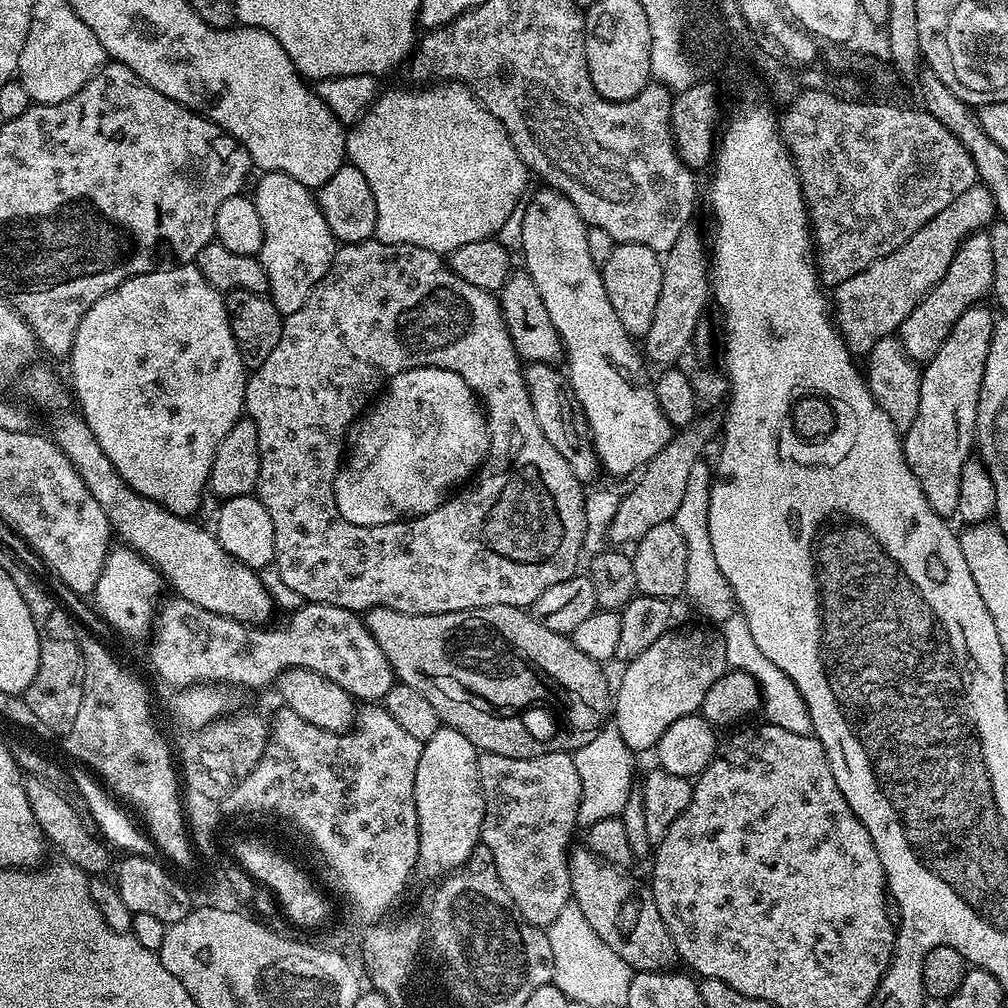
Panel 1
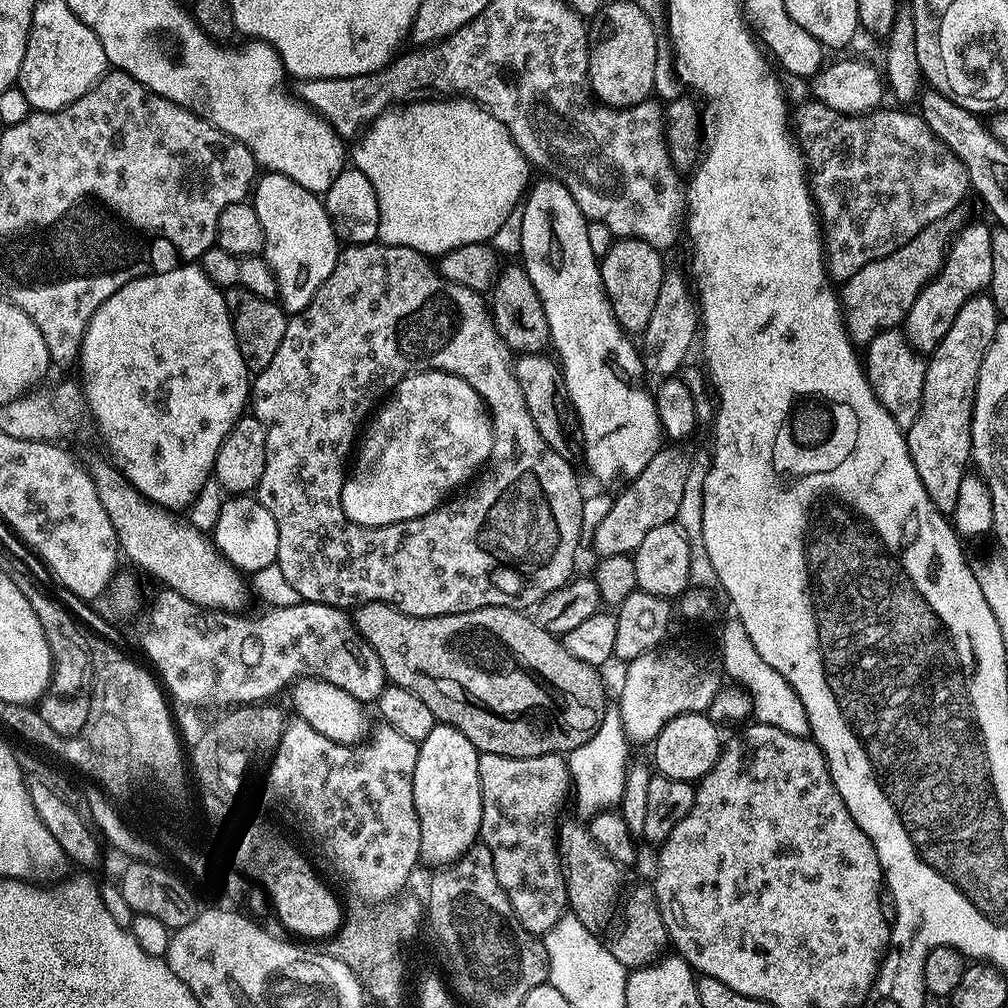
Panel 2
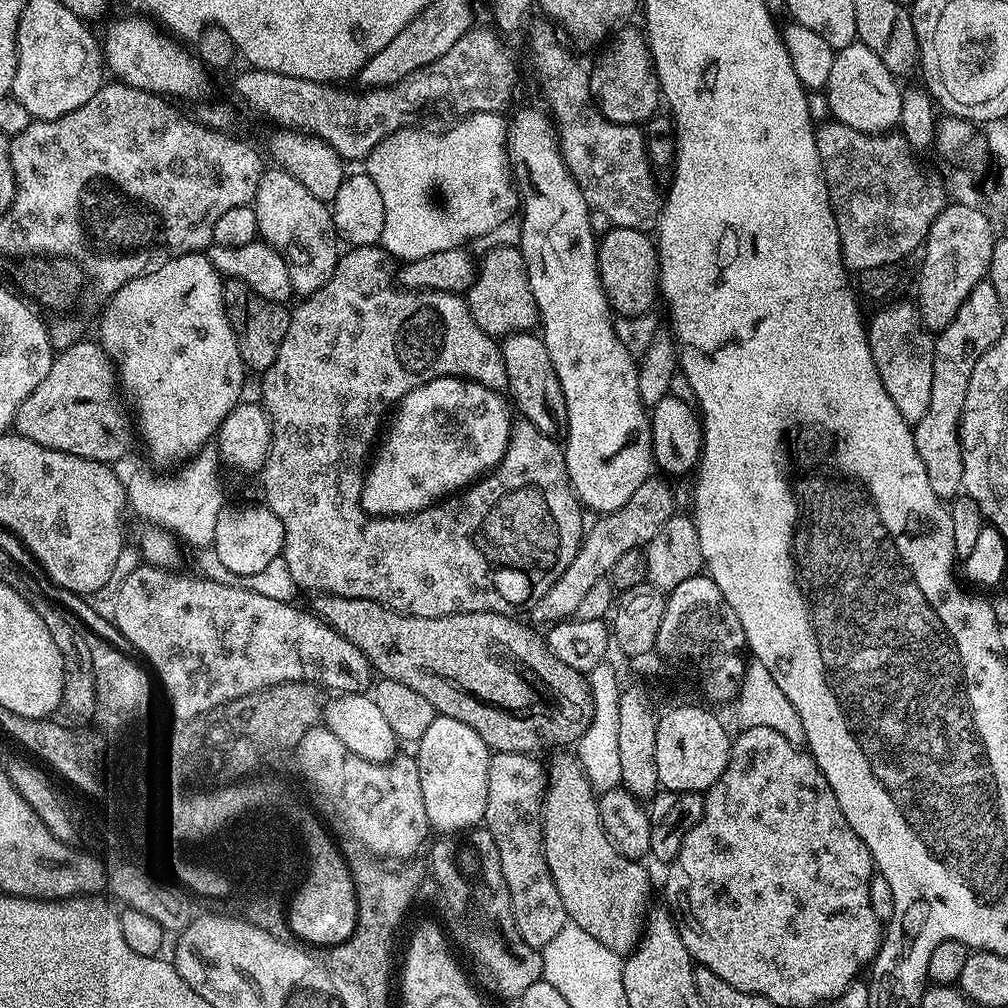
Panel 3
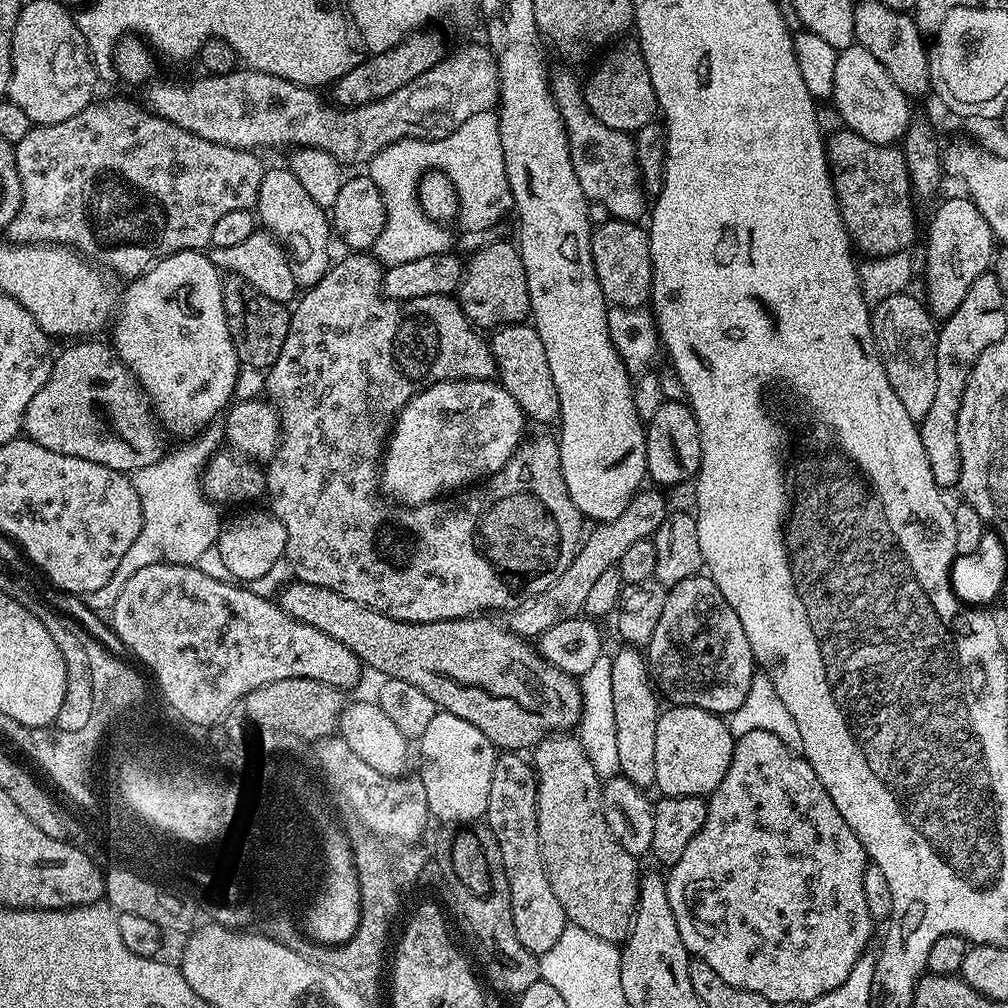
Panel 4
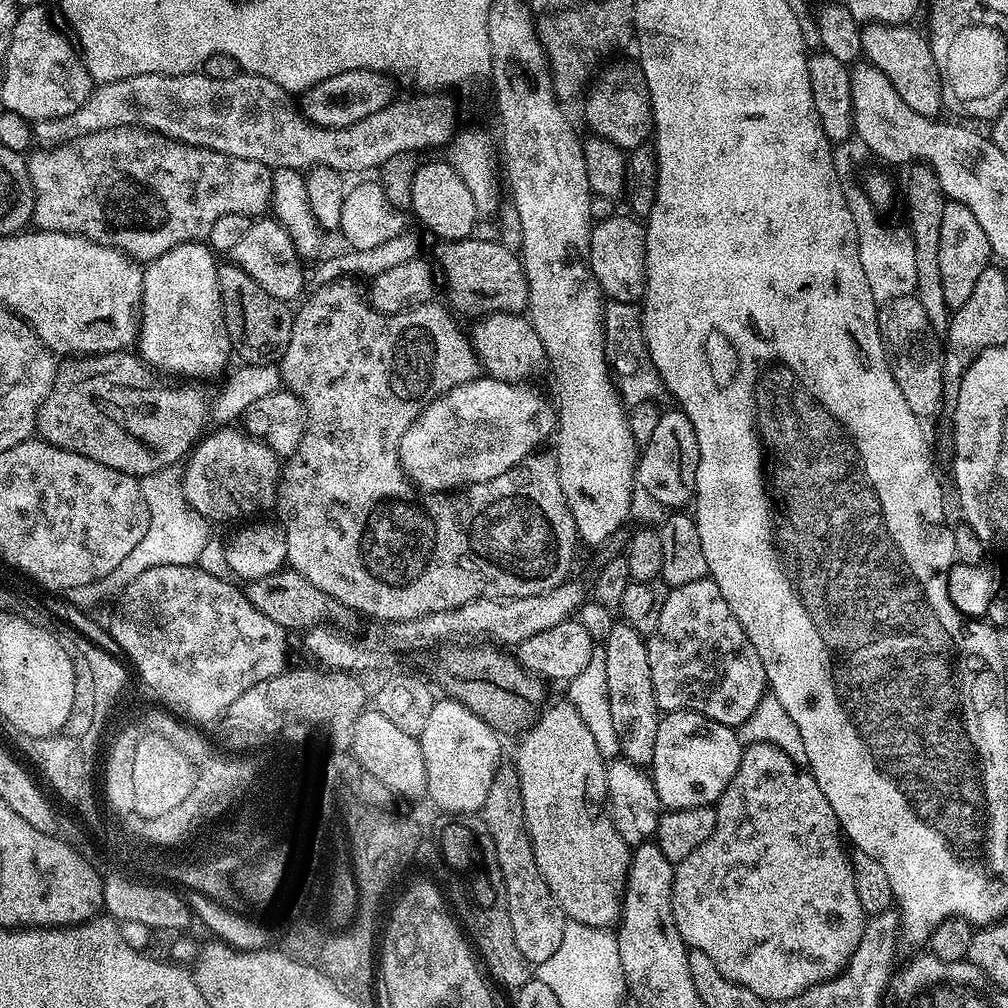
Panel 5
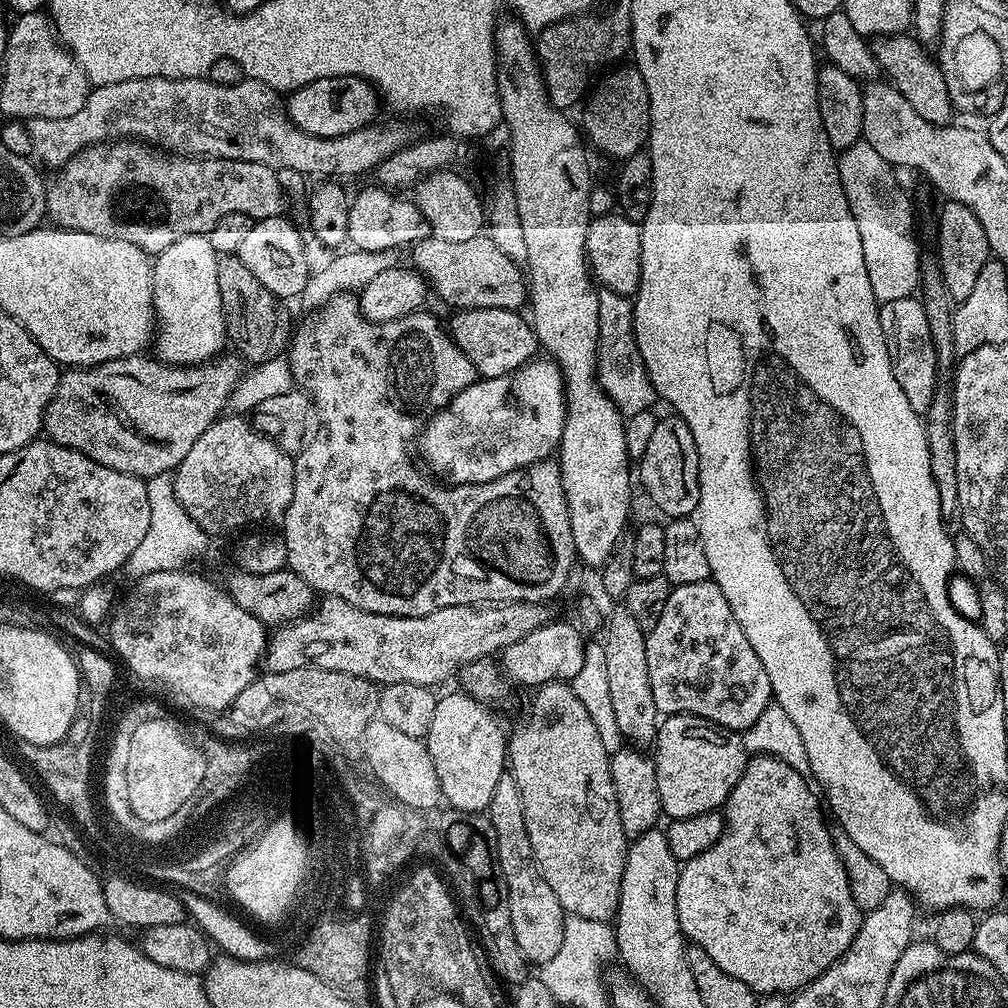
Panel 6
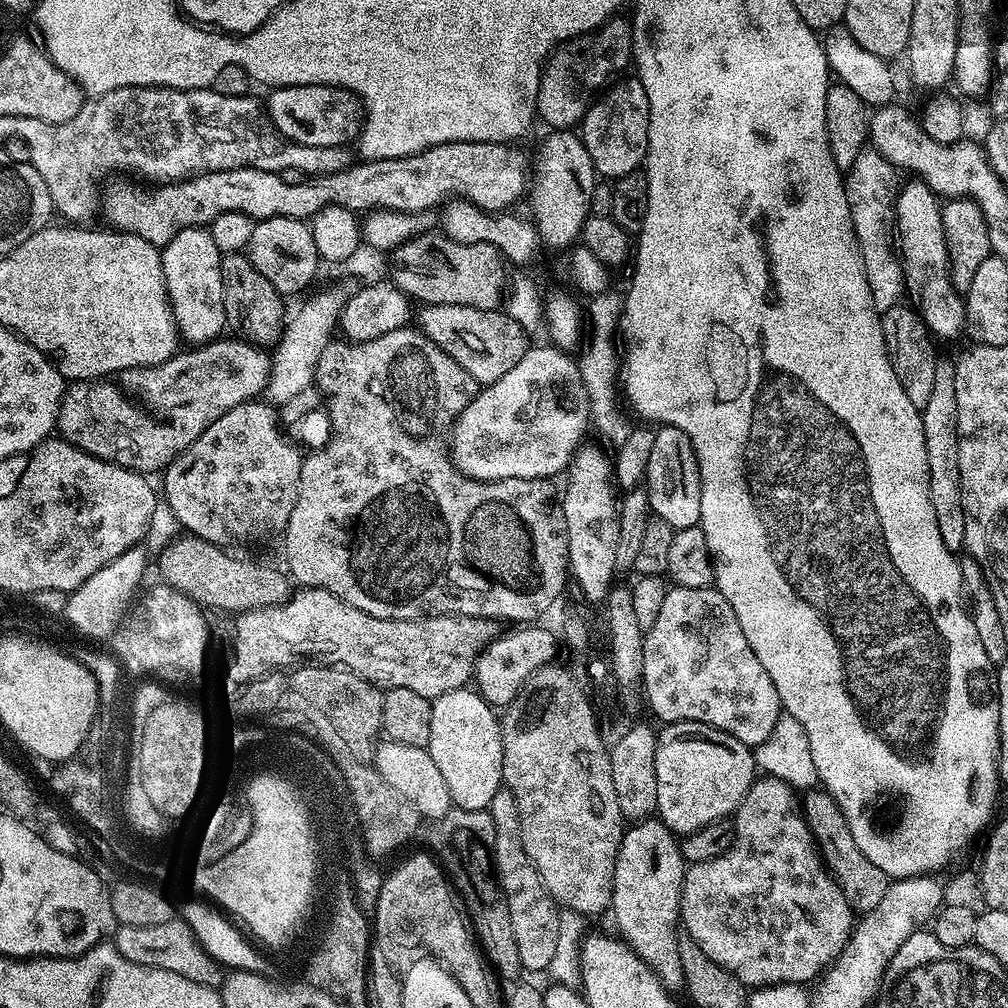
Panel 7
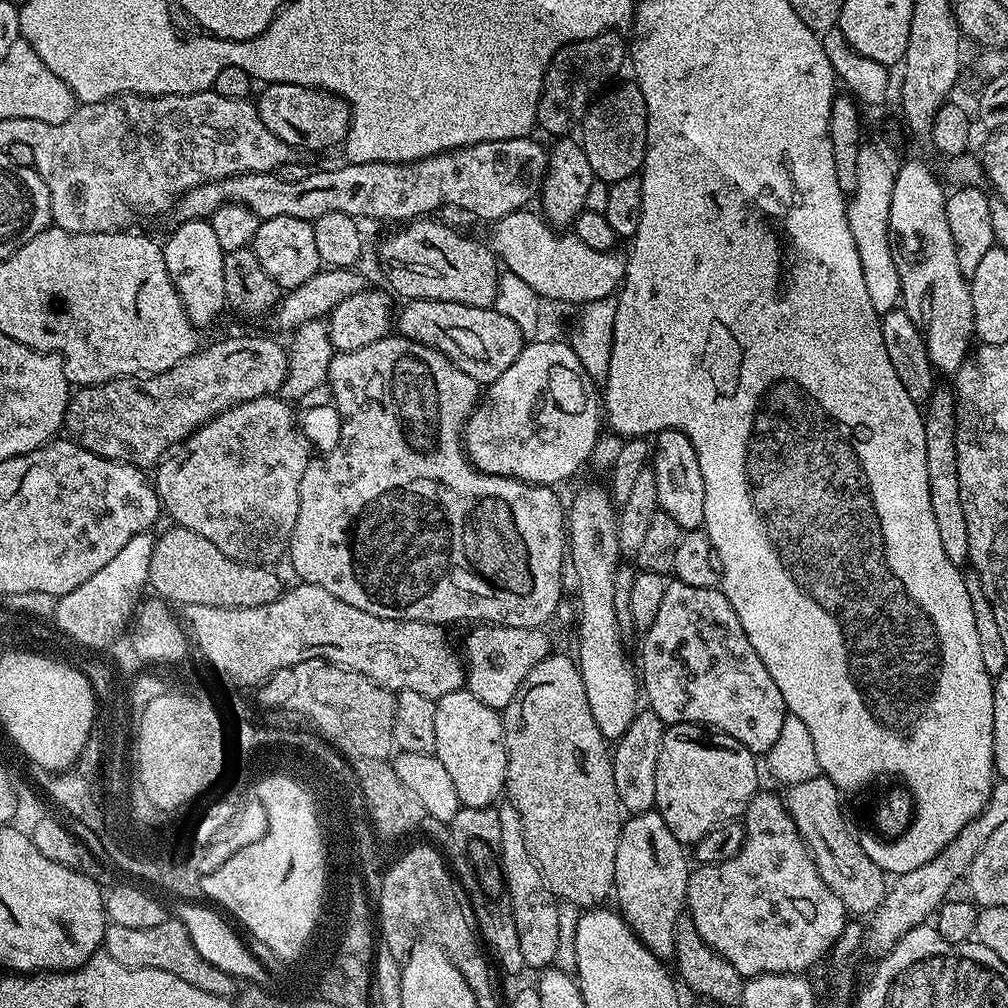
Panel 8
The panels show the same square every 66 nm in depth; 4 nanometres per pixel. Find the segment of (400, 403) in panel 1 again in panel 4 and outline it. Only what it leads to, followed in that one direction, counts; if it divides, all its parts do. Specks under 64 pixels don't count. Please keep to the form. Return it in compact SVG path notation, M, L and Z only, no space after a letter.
M444 380L441 384L432 384L410 398L396 417L382 456L382 484L384 480L385 490L404 506L428 504L447 497L465 486L475 485L491 473L502 471L522 443L524 424L523 409L499 382Z

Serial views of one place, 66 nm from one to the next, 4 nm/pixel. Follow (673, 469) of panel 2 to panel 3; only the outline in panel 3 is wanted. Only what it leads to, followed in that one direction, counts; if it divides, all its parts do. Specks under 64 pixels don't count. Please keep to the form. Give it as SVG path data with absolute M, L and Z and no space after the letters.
M656 479L644 480L642 486L638 486L638 490L630 494L626 506L618 506L618 510L603 513L593 529L584 533L576 557L570 562L570 566L566 566L562 578L558 578L558 582L554 582L550 590L546 590L541 600L535 601L534 609L536 608L538 619L548 620L547 622L569 619L575 613L578 602L586 598L590 586L605 579L611 573L614 562L622 558L622 554L635 548L643 549L652 541L654 534L658 534L658 530L666 526L669 518L677 515L676 496L672 493L671 486L667 484L669 481Z

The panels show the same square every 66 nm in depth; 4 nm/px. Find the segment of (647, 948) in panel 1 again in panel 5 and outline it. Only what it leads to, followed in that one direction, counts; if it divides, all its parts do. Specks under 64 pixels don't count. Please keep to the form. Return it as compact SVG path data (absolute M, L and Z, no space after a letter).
M567 702L548 708L523 733L520 749L516 752L514 767L520 776L524 802L524 817L528 822L528 837L534 858L540 867L546 886L562 906L569 921L611 929L621 919L624 889L628 883L628 868L632 864L630 845L614 830L612 818L606 811L608 802L608 769L604 755L594 746L590 726L582 722L578 710Z

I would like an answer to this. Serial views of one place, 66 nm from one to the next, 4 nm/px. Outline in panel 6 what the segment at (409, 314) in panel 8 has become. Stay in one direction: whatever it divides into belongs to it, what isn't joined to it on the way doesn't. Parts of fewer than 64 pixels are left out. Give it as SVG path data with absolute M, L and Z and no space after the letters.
M465 308L457 311L456 316L450 323L450 335L455 340L456 345L474 362L477 373L481 377L490 376L511 376L513 372L518 371L520 367L533 359L538 352L538 341L536 331L532 329L531 323L527 319L520 317L519 311L494 310L493 308Z

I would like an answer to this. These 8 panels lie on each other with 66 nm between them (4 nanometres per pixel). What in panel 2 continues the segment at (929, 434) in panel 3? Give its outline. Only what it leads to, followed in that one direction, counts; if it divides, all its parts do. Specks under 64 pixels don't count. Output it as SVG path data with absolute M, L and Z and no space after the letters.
M977 294L958 310L954 326L946 330L946 338L930 354L926 382L922 386L922 406L914 426L906 429L906 439L914 470L930 494L930 502L938 510L950 514L958 506L958 486L966 474L972 454L972 403L976 397L978 370L984 352L996 336L996 325L1002 317L997 312L991 295Z

